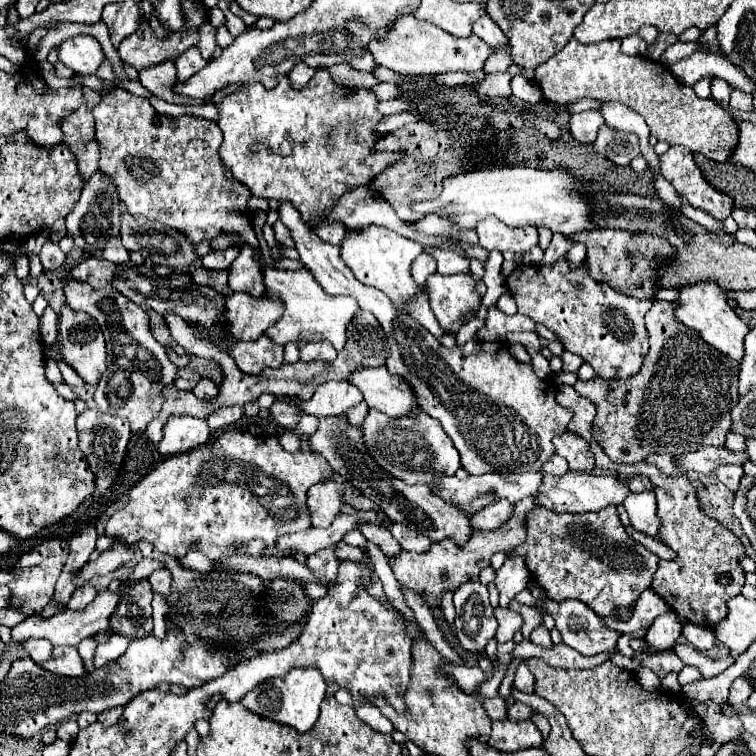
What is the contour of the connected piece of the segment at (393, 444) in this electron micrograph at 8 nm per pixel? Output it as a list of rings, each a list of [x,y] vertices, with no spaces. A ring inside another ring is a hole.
[[[369,409],[359,429],[361,429],[363,445],[367,453],[375,459],[375,463],[381,469],[389,471],[389,475],[393,475],[395,479],[405,481],[407,485],[429,483],[429,471],[433,471],[433,467],[437,467],[437,471],[445,471],[447,475],[455,475],[455,471],[461,467],[453,441],[443,431],[441,423],[437,423],[425,411],[417,411],[417,417],[411,415],[411,417],[391,419],[381,411]]]

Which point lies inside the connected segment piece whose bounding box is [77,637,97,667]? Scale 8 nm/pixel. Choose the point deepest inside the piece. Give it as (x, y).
(86, 647)

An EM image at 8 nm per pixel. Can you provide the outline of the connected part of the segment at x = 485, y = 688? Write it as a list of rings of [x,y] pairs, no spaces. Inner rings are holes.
[[[495,667],[493,677],[487,679],[487,681],[483,681],[483,683],[479,685],[479,687],[481,687],[481,689],[479,689],[481,697],[495,697],[495,695],[497,695],[497,689],[499,689],[499,685],[501,685],[501,679],[505,677],[505,673],[507,673],[507,671]]]

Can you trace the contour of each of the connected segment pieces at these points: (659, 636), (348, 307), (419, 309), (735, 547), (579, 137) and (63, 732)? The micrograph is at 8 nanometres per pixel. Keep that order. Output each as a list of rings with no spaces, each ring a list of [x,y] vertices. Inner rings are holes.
[[[669,611],[653,621],[653,625],[649,627],[649,631],[643,639],[651,653],[659,653],[659,651],[673,649],[679,635],[681,635],[681,625],[677,621],[677,615],[673,611]]]
[[[263,263],[261,273],[263,273],[263,283],[265,283],[265,295],[271,299],[279,299],[285,307],[279,321],[265,331],[265,335],[269,335],[269,339],[273,337],[273,341],[277,345],[287,345],[289,341],[295,341],[295,343],[299,343],[299,341],[329,341],[337,351],[341,351],[345,347],[347,325],[353,319],[355,311],[359,309],[355,299],[327,295],[317,285],[313,275],[309,275],[309,271],[305,271],[305,269],[297,269],[297,271],[273,269]]]
[[[421,289],[421,293],[417,295],[417,299],[413,299],[413,315],[411,317],[415,317],[425,329],[429,329],[431,331],[431,335],[435,335],[435,337],[439,337],[441,333],[445,333],[445,329],[441,329],[439,327],[439,321],[435,319],[435,315],[433,315],[433,311],[431,311],[431,307],[429,307],[429,299],[427,299],[427,295],[425,295],[425,291]]]
[[[655,471],[655,475],[651,475],[651,483],[655,487],[657,507],[663,521],[659,539],[679,553],[677,559],[659,563],[651,589],[657,595],[661,595],[667,601],[667,605],[675,613],[681,613],[687,621],[713,627],[727,615],[725,601],[739,595],[741,585],[745,583],[745,573],[737,563],[737,559],[745,553],[743,545],[731,531],[703,515],[703,511],[699,509],[695,489],[685,475],[669,477],[661,471]],[[721,573],[731,575],[731,583],[725,587],[717,581]]]
[[[581,111],[571,115],[569,130],[573,137],[580,143],[594,143],[599,127],[605,123],[603,115],[599,111]]]
[[[63,721],[59,727],[57,727],[57,737],[59,739],[63,739],[63,741],[67,741],[67,743],[71,743],[75,737],[77,737],[77,731],[79,731],[79,727],[77,727],[77,721]]]

